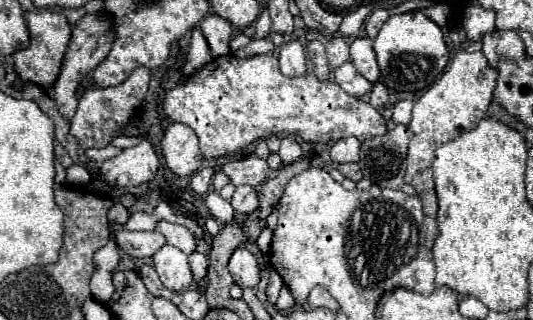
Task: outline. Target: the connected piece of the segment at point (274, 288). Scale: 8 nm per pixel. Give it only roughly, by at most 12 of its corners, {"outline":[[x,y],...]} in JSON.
{"outline":[[272,269],[268,281],[268,301],[276,303],[282,289],[282,277]]}

